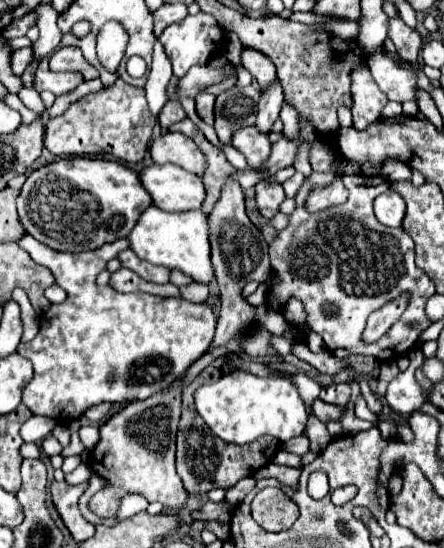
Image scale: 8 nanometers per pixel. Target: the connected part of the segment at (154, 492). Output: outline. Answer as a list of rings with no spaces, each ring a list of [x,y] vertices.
[[[205,353],[189,367],[183,385],[157,393],[145,401],[127,403],[99,427],[101,441],[91,451],[89,465],[97,475],[107,479],[109,485],[89,503],[97,515],[113,517],[119,509],[119,497],[123,493],[141,493],[149,503],[161,501],[169,511],[183,509],[187,493],[179,475],[175,473],[175,435],[181,417],[181,391],[199,375],[203,367],[211,365],[214,360],[209,353]]]

